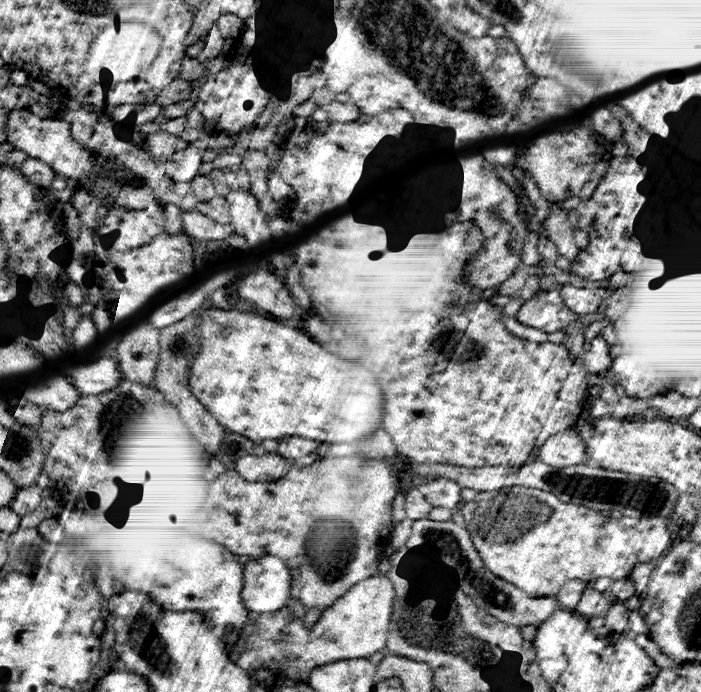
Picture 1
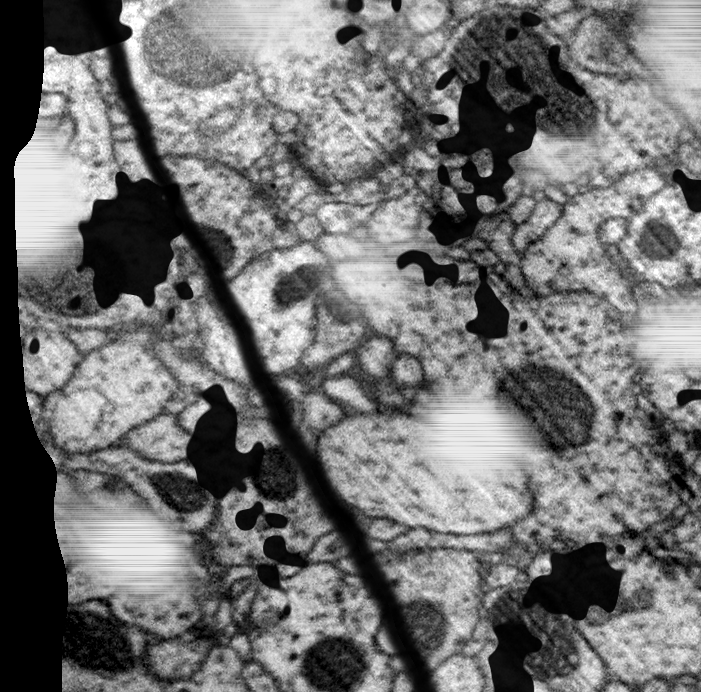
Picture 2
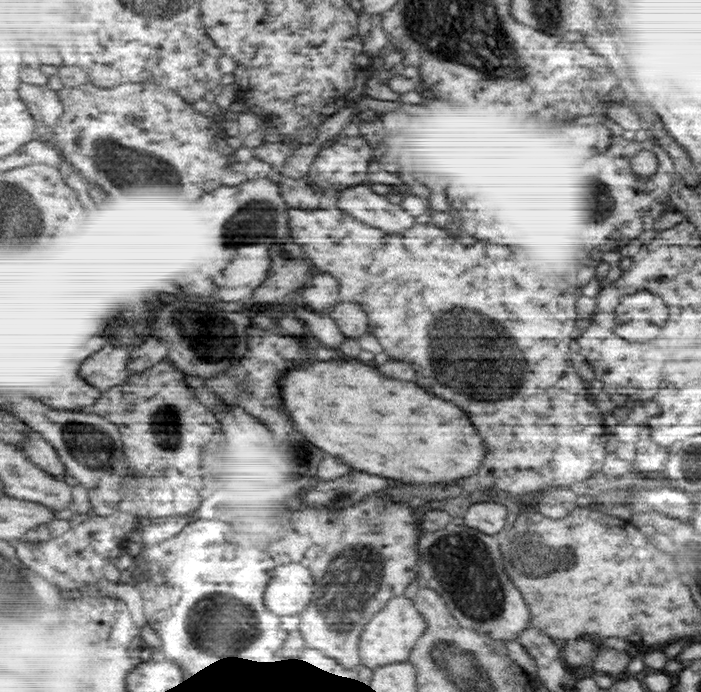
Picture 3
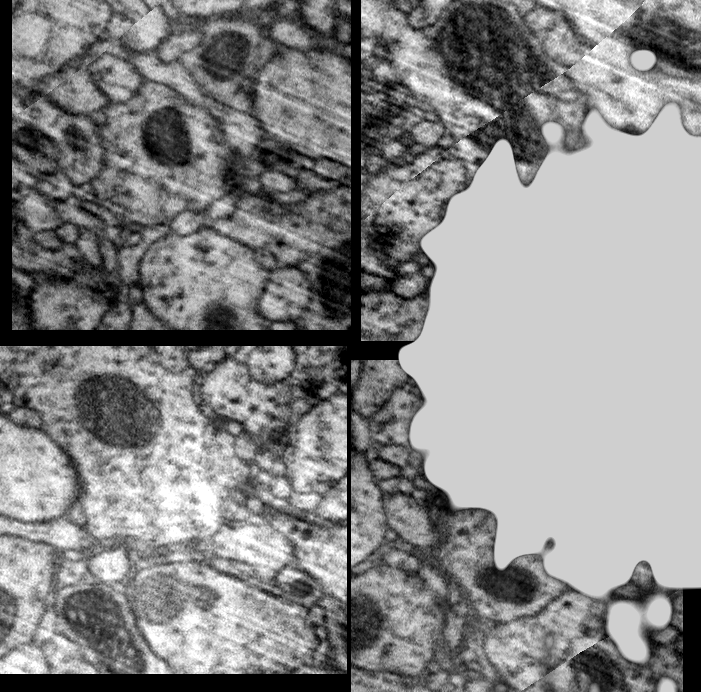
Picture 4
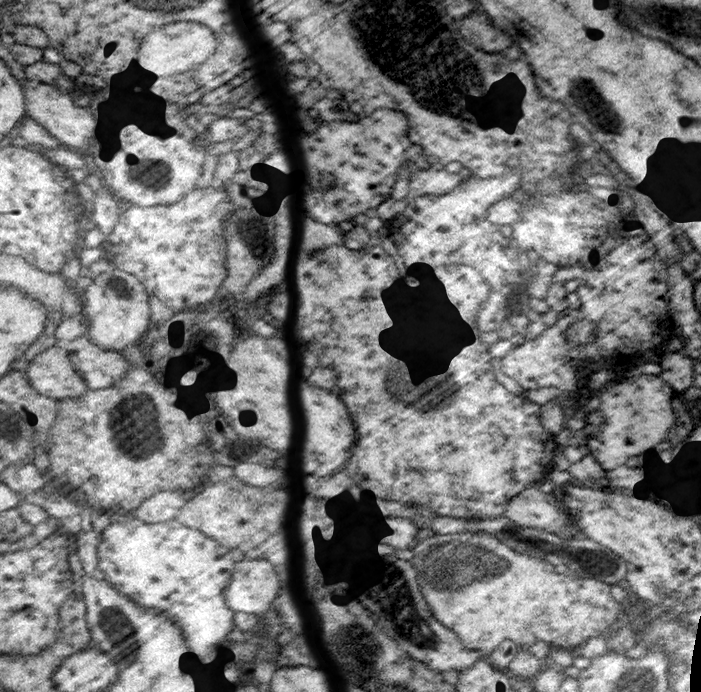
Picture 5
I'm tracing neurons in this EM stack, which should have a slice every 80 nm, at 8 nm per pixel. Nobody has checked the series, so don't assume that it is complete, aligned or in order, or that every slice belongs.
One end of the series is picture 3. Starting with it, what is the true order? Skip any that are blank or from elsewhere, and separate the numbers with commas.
3, 2, 4, 5, 1

